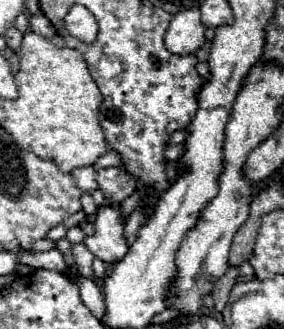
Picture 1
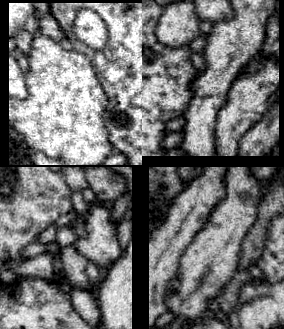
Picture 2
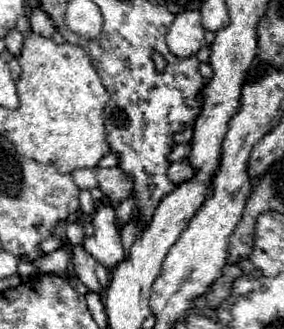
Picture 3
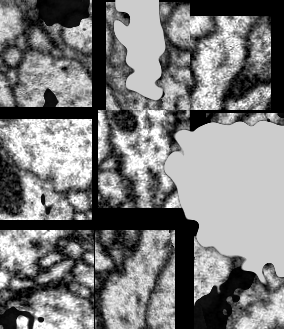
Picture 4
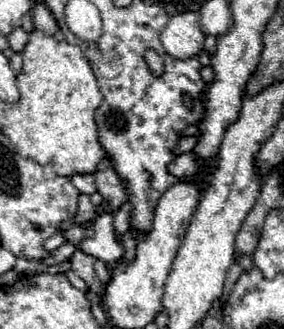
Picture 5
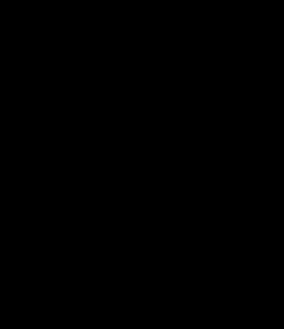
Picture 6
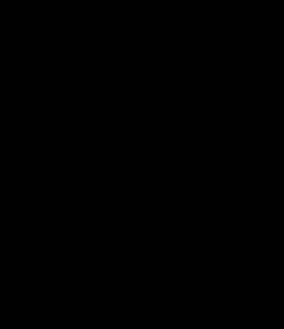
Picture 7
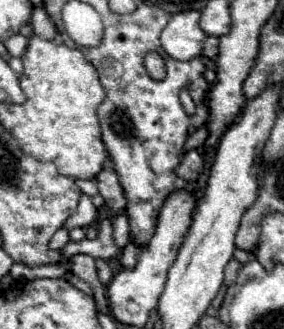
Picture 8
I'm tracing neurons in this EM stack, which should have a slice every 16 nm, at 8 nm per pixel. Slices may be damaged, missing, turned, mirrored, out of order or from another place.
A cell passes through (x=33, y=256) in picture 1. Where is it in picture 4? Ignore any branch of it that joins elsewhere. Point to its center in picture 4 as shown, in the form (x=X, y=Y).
(x=56, y=273)

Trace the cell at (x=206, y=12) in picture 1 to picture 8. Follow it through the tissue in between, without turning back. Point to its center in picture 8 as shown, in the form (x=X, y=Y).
(x=216, y=20)

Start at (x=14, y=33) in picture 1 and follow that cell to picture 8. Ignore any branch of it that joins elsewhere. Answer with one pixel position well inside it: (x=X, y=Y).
(x=17, y=46)

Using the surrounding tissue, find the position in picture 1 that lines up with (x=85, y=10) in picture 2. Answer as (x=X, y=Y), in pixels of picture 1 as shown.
(x=76, y=5)

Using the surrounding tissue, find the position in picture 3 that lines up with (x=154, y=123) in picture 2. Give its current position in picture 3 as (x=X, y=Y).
(x=160, y=136)

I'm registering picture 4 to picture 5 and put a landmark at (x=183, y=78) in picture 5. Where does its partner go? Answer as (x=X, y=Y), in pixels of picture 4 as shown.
(x=188, y=70)

